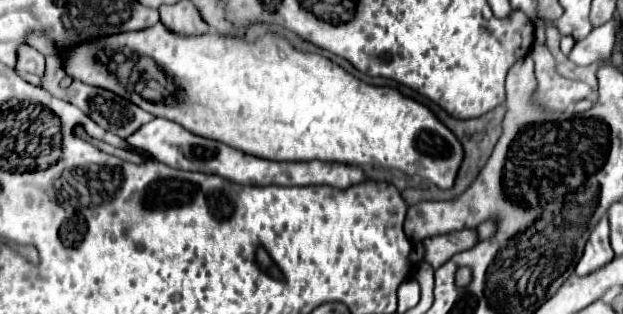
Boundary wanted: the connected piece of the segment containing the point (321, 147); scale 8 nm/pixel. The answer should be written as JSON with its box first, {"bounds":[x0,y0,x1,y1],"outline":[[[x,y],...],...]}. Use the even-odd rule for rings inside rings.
{"bounds":[66,22,464,190],"outline":[[[158,22],[156,26],[146,30],[98,38],[70,50],[66,58],[66,72],[72,78],[80,78],[82,82],[88,82],[92,86],[114,90],[114,94],[130,98],[130,102],[134,102],[142,110],[166,120],[174,120],[198,136],[218,140],[236,150],[266,160],[276,162],[320,160],[350,166],[368,164],[388,170],[394,168],[404,172],[406,176],[414,176],[414,162],[420,162],[420,168],[416,170],[418,176],[434,182],[442,190],[450,190],[454,186],[456,174],[464,160],[462,142],[424,104],[402,96],[396,88],[366,84],[320,54],[306,54],[292,48],[286,38],[280,38],[276,34],[266,34],[256,42],[248,42],[242,36],[230,38],[210,32],[202,36],[180,36],[172,34],[168,28],[164,28],[162,22]],[[140,58],[150,58],[162,64],[162,68],[160,66],[156,68],[162,72],[166,70],[168,76],[168,78],[164,76],[166,82],[160,86],[164,88],[160,96],[150,102],[146,102],[148,98],[142,98],[138,92],[130,88],[130,66],[138,64]]]}

